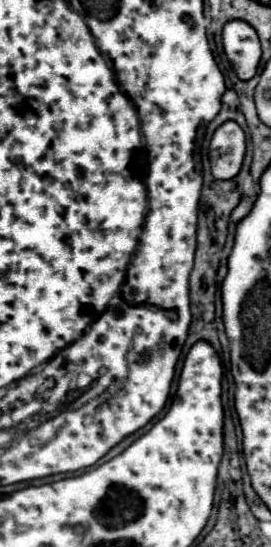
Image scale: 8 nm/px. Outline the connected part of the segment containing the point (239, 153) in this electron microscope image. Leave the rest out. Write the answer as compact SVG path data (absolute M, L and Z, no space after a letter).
M225 121L217 127L211 145L209 145L209 161L215 179L233 179L245 157L245 133L235 121Z

